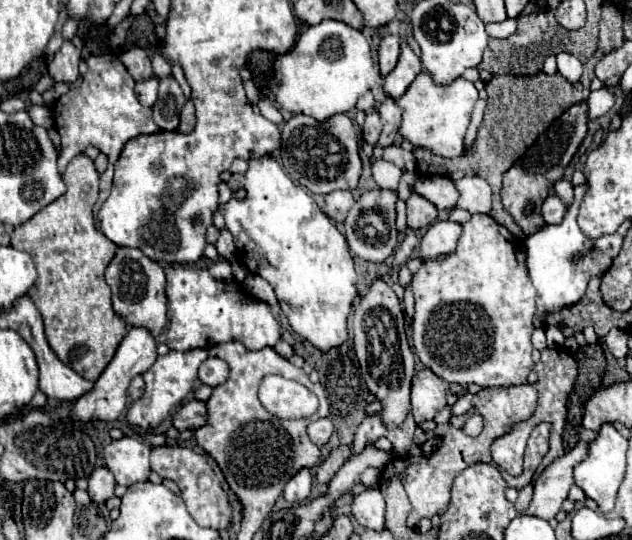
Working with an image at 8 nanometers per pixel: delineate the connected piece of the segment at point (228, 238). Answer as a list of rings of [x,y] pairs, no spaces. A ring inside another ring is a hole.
[[[226,227],[220,229],[220,237],[216,241],[216,249],[218,249],[220,257],[224,257],[226,261],[232,261],[234,259],[236,247],[234,247],[234,241],[232,241],[232,233]]]

